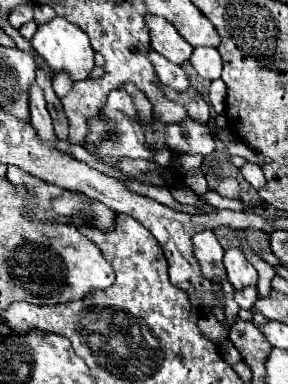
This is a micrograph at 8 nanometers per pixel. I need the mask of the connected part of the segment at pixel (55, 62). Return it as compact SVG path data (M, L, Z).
M54 16L50 22L38 26L34 38L32 38L32 46L34 50L48 62L48 66L54 72L68 72L72 76L72 80L84 80L88 78L90 70L94 68L94 50L88 42L88 36L82 28L78 28L76 24L68 22L62 16Z

